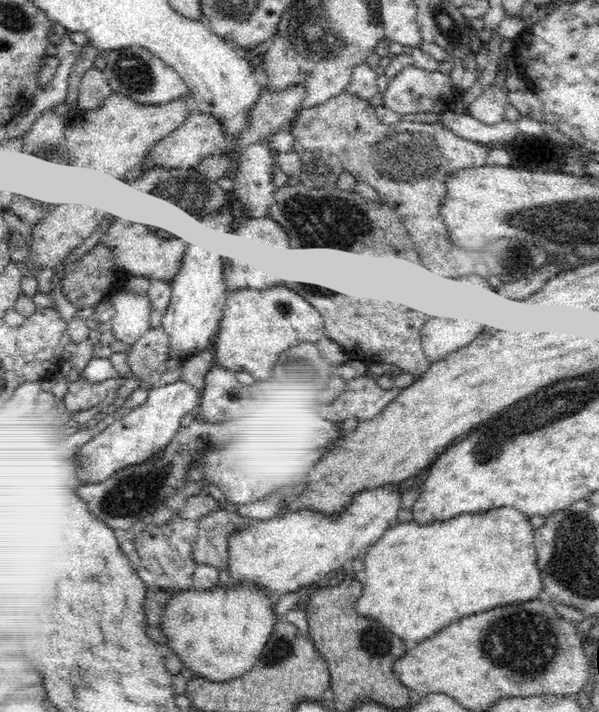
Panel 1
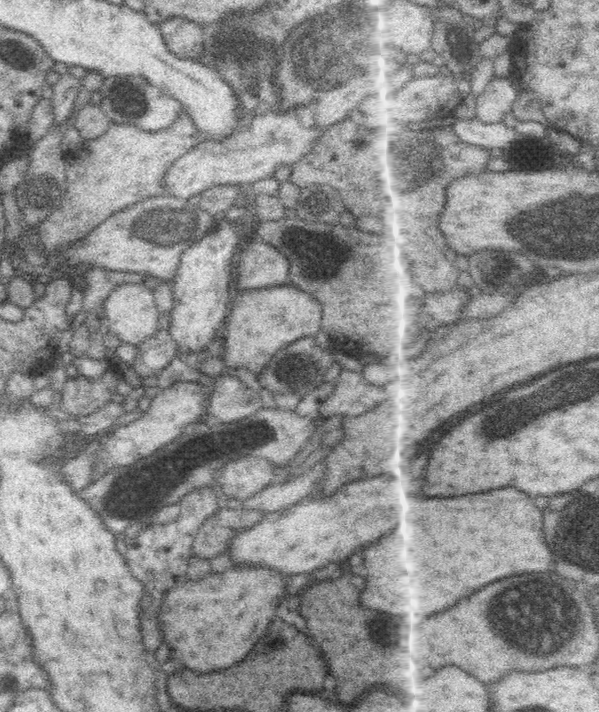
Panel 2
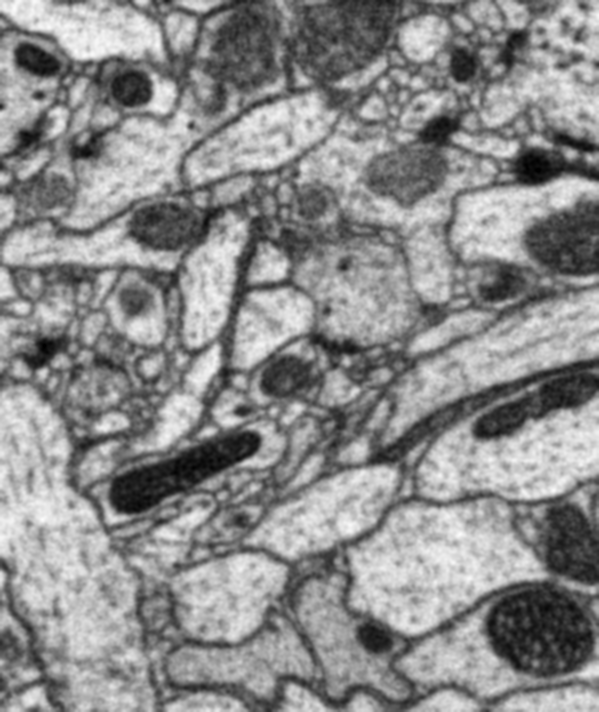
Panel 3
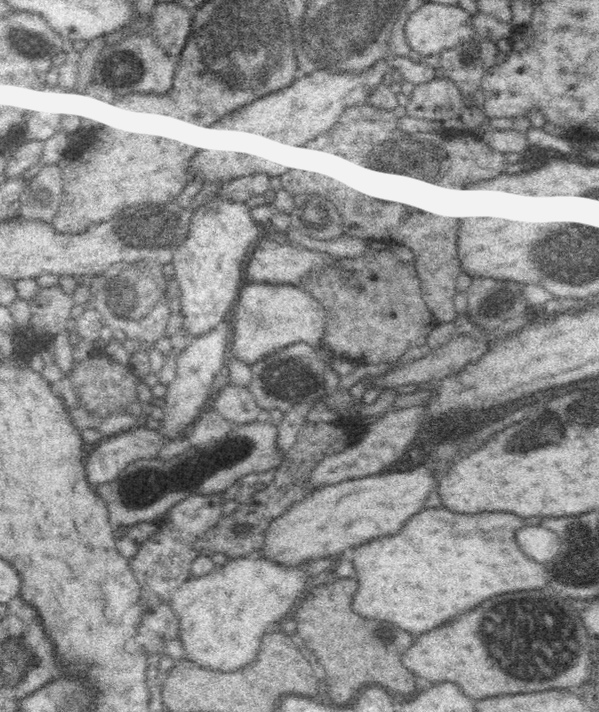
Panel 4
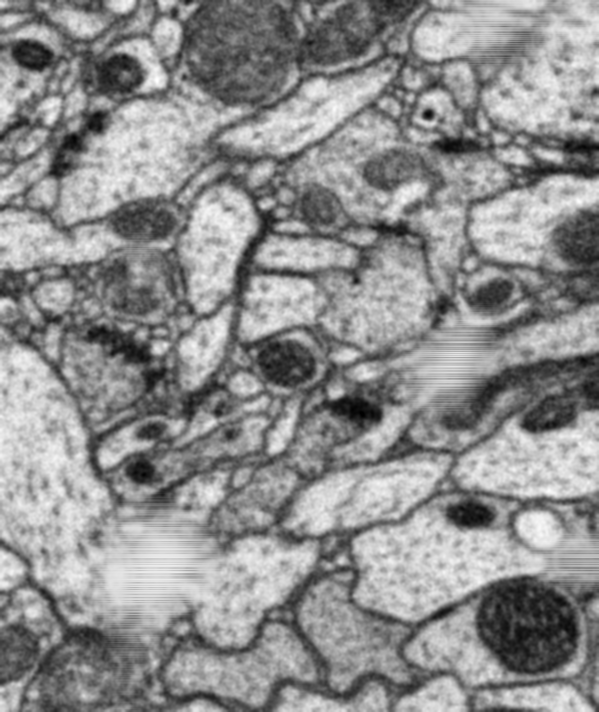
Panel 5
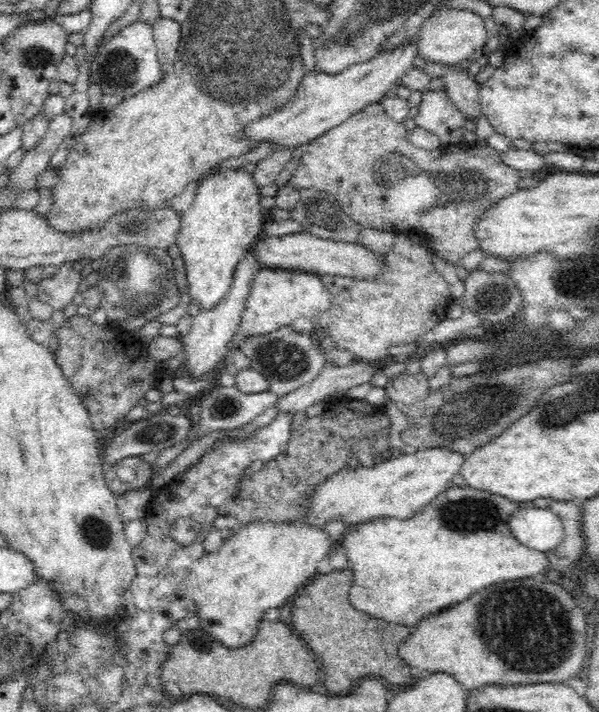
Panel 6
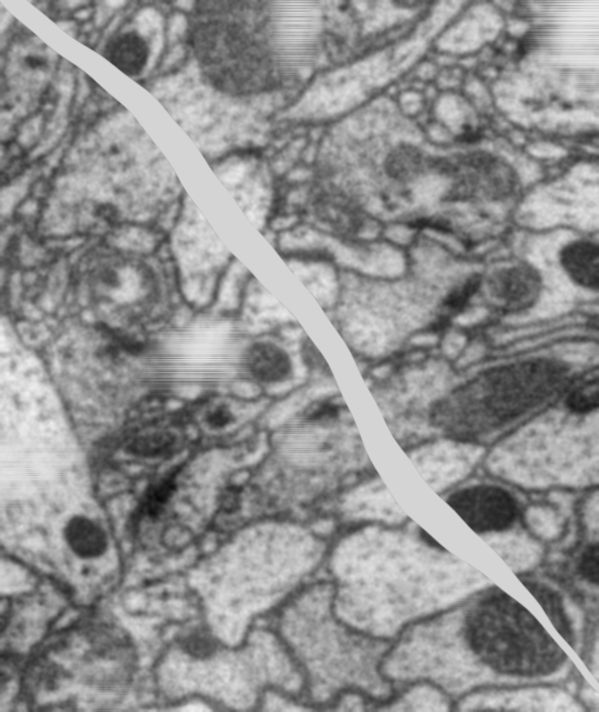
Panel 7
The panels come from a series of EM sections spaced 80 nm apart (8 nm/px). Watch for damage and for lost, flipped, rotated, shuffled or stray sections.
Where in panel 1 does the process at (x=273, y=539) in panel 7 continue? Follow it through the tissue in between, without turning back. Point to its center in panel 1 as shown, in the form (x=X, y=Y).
(x=219, y=635)

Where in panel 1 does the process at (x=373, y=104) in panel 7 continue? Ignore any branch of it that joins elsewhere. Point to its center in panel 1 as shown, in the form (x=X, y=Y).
(x=406, y=168)

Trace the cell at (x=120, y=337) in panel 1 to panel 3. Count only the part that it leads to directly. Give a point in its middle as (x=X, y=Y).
(x=138, y=308)

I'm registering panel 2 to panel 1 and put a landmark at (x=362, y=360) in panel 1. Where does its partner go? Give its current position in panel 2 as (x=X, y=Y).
(x=355, y=349)

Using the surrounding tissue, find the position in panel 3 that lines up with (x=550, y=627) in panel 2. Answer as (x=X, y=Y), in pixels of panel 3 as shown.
(x=562, y=641)

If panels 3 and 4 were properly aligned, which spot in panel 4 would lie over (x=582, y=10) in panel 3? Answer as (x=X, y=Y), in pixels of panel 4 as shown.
(x=586, y=3)

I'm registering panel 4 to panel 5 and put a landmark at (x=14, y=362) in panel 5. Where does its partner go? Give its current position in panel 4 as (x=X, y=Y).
(x=13, y=371)

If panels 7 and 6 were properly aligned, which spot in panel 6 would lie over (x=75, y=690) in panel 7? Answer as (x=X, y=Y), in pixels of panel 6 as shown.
(x=78, y=688)

